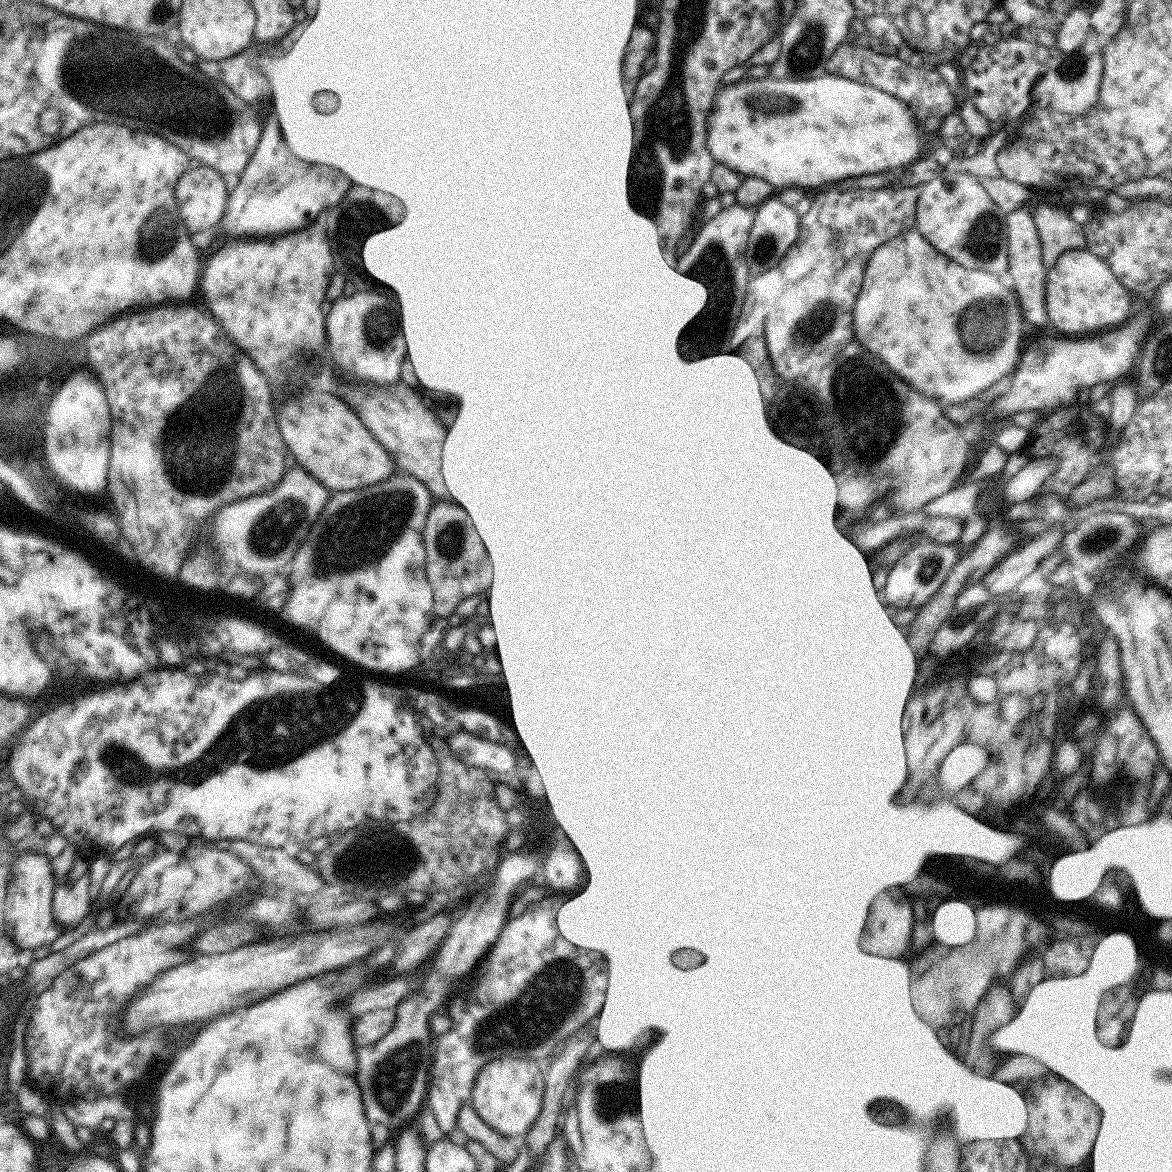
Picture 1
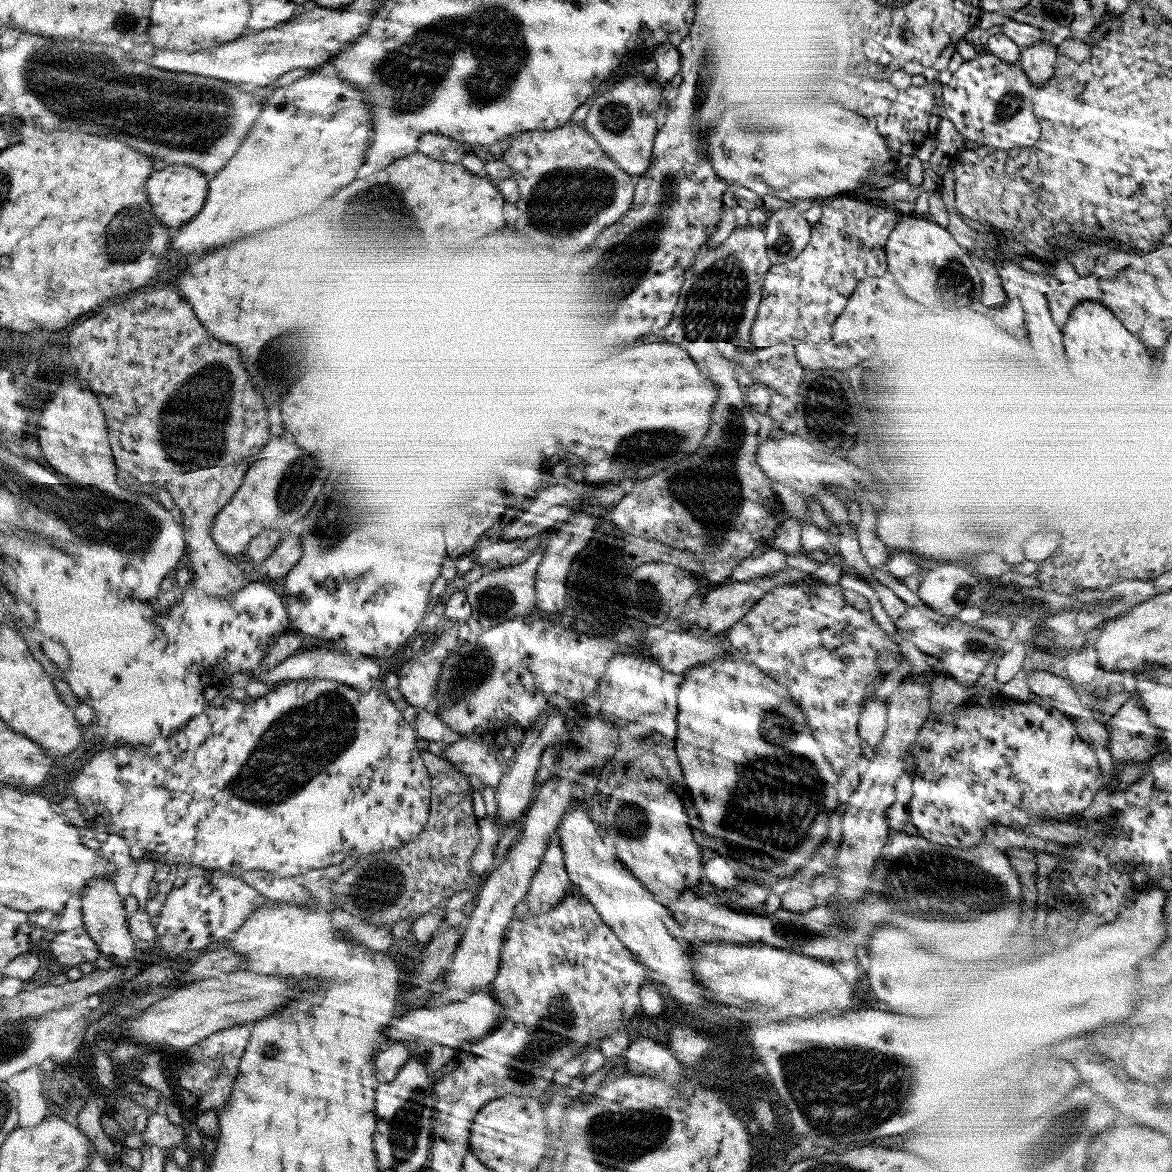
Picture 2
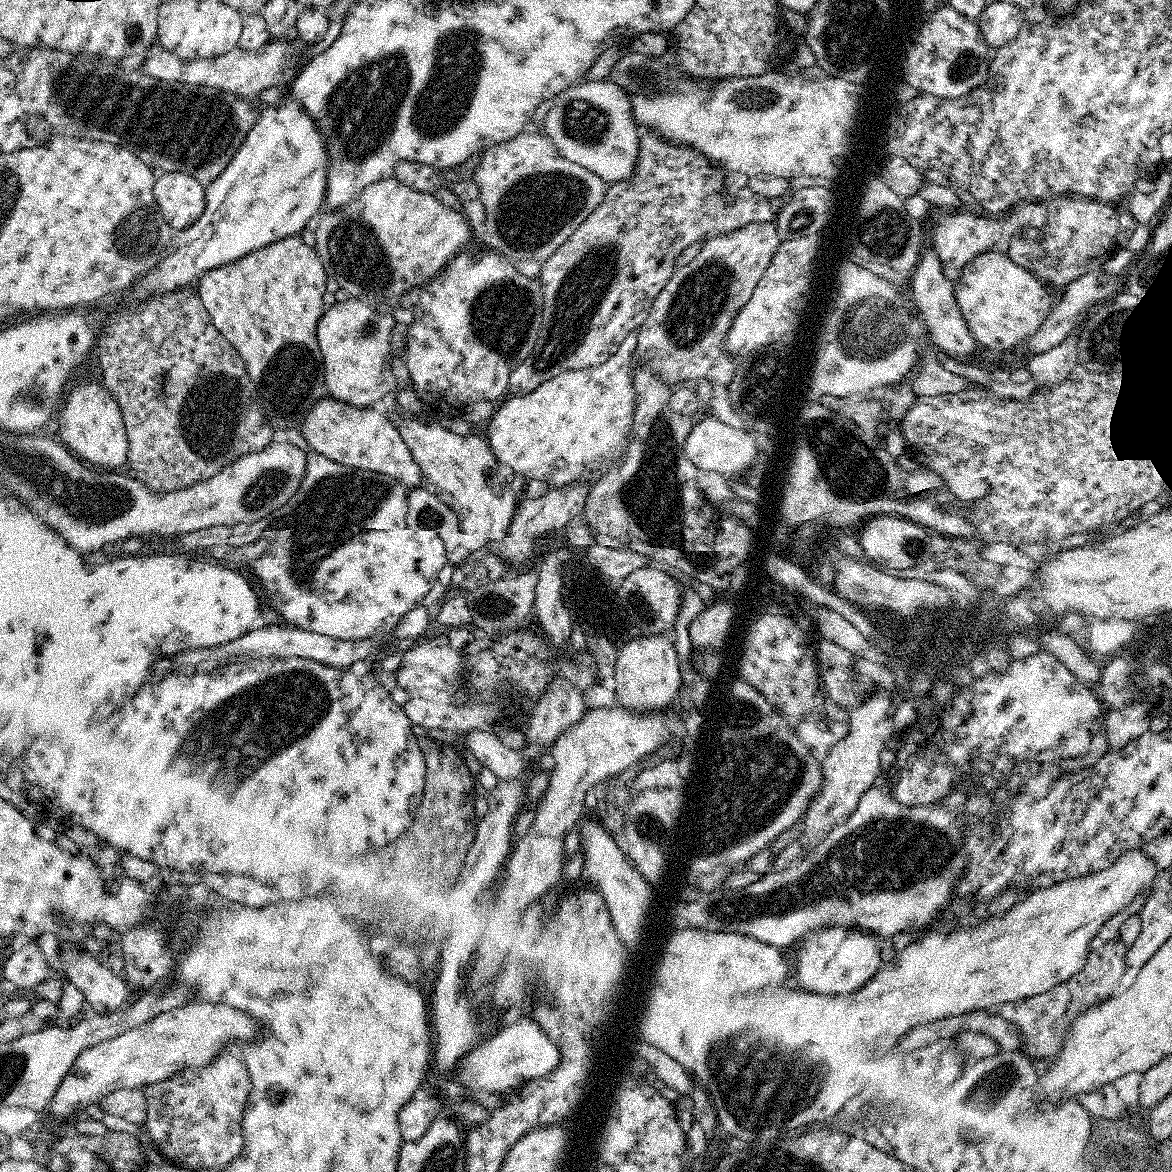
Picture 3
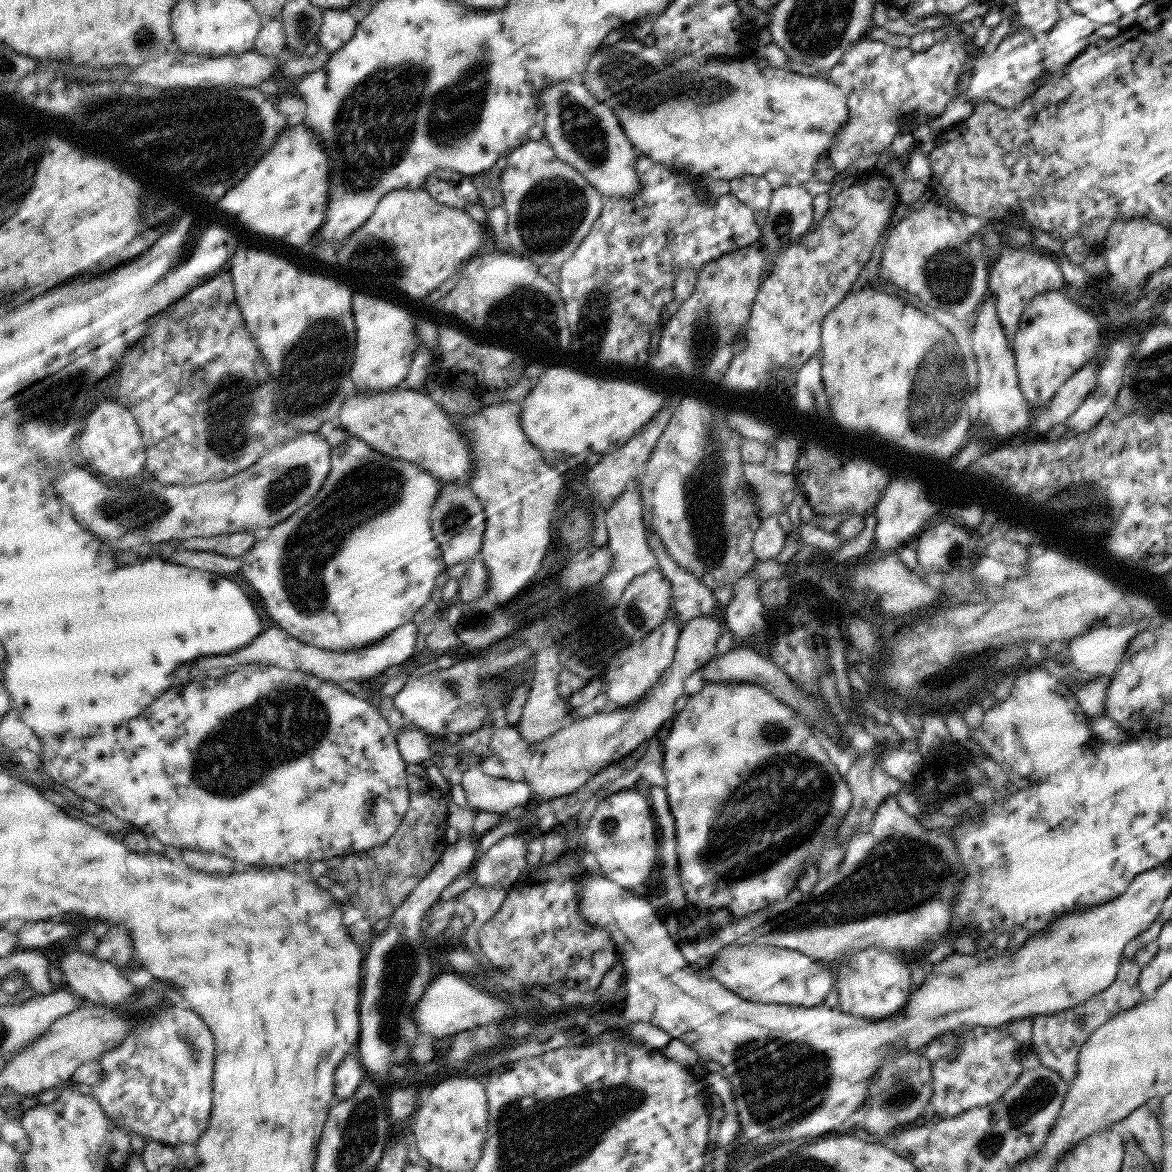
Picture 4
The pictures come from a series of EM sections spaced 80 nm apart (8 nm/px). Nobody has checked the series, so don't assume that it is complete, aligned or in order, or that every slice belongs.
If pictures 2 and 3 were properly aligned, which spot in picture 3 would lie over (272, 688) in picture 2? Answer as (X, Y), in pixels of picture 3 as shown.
(227, 666)

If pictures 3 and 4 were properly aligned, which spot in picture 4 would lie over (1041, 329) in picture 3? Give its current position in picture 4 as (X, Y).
(1078, 377)

